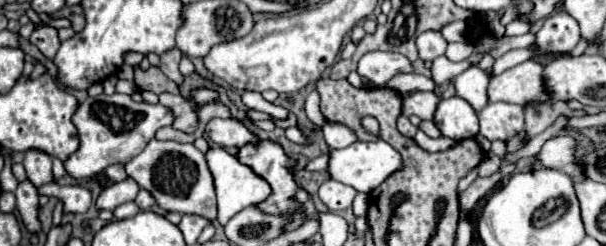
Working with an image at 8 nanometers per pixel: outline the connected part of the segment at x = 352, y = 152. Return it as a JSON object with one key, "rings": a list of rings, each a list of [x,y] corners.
{"rings":[[[383,139],[369,141],[369,143],[355,141],[345,149],[329,149],[329,163],[327,163],[329,177],[339,181],[339,183],[345,183],[345,185],[353,187],[355,191],[369,193],[379,183],[383,183],[383,179],[387,175],[391,175],[391,171],[397,171],[399,167],[401,167],[399,153],[389,143],[385,143]]]}

